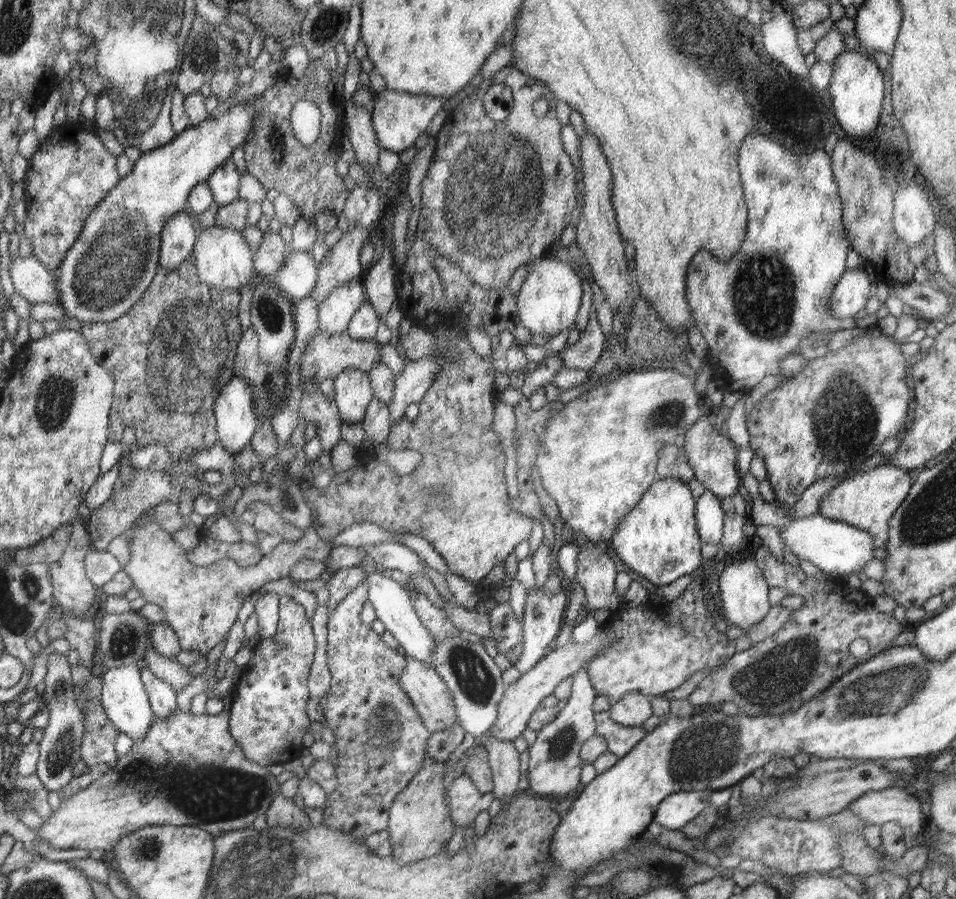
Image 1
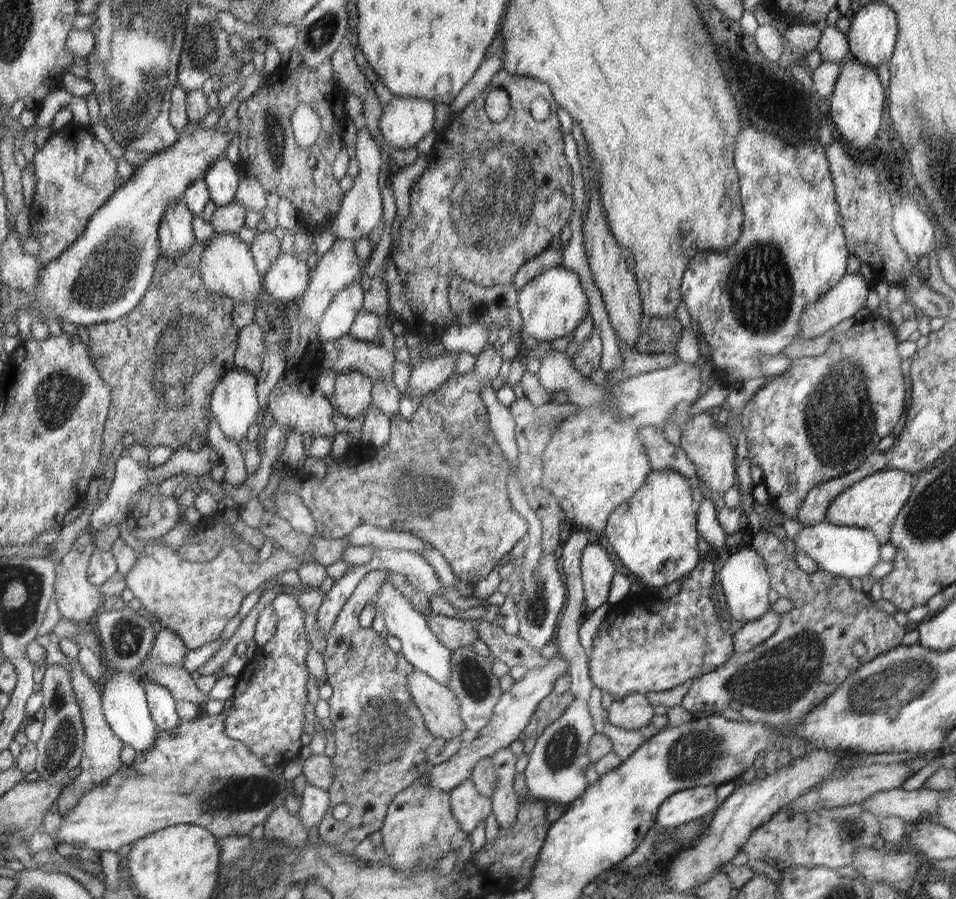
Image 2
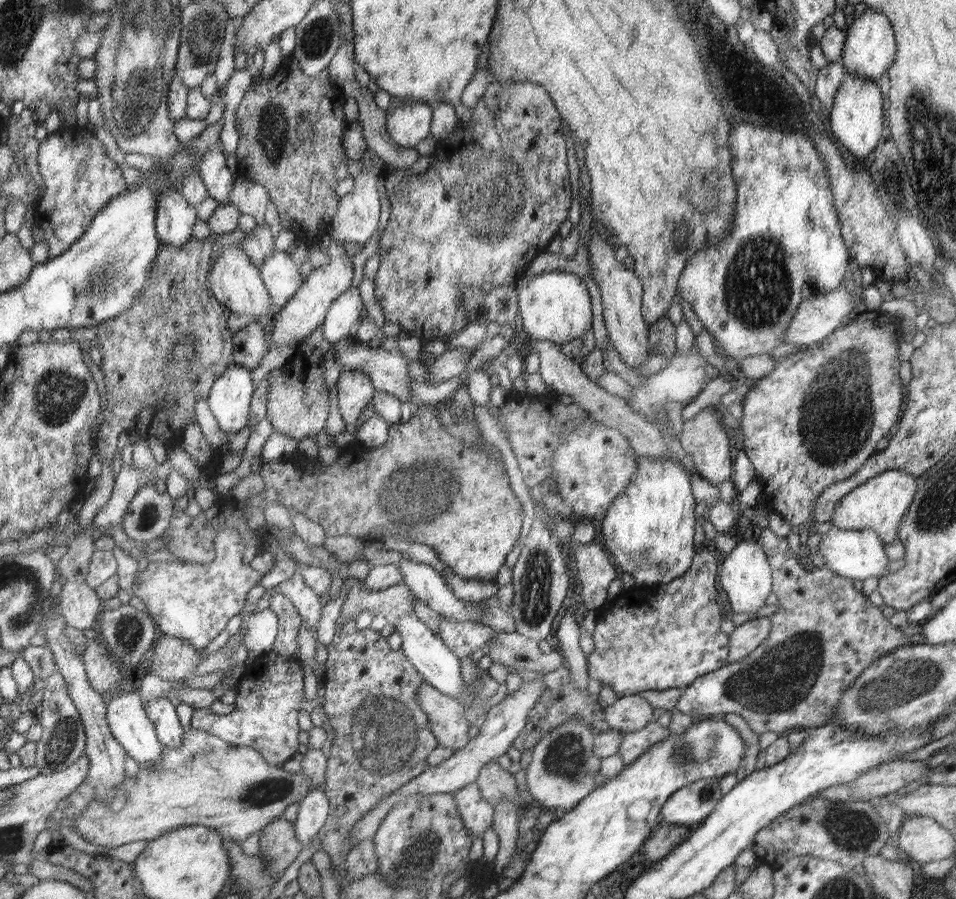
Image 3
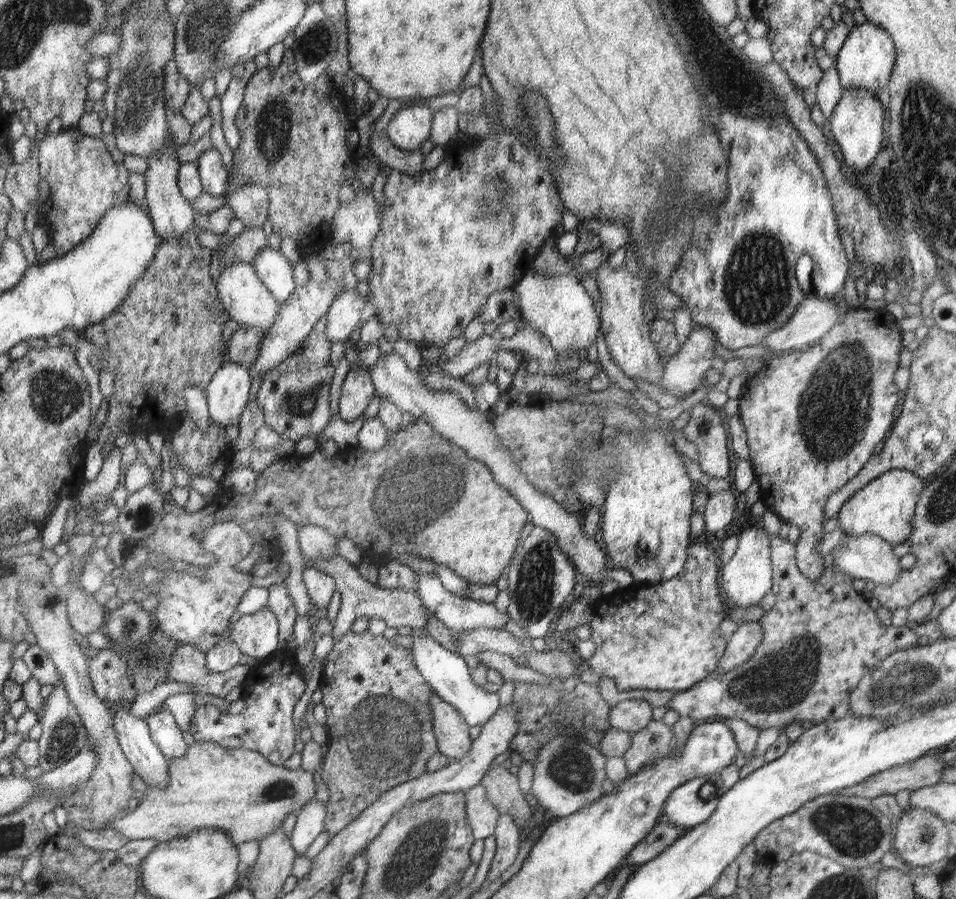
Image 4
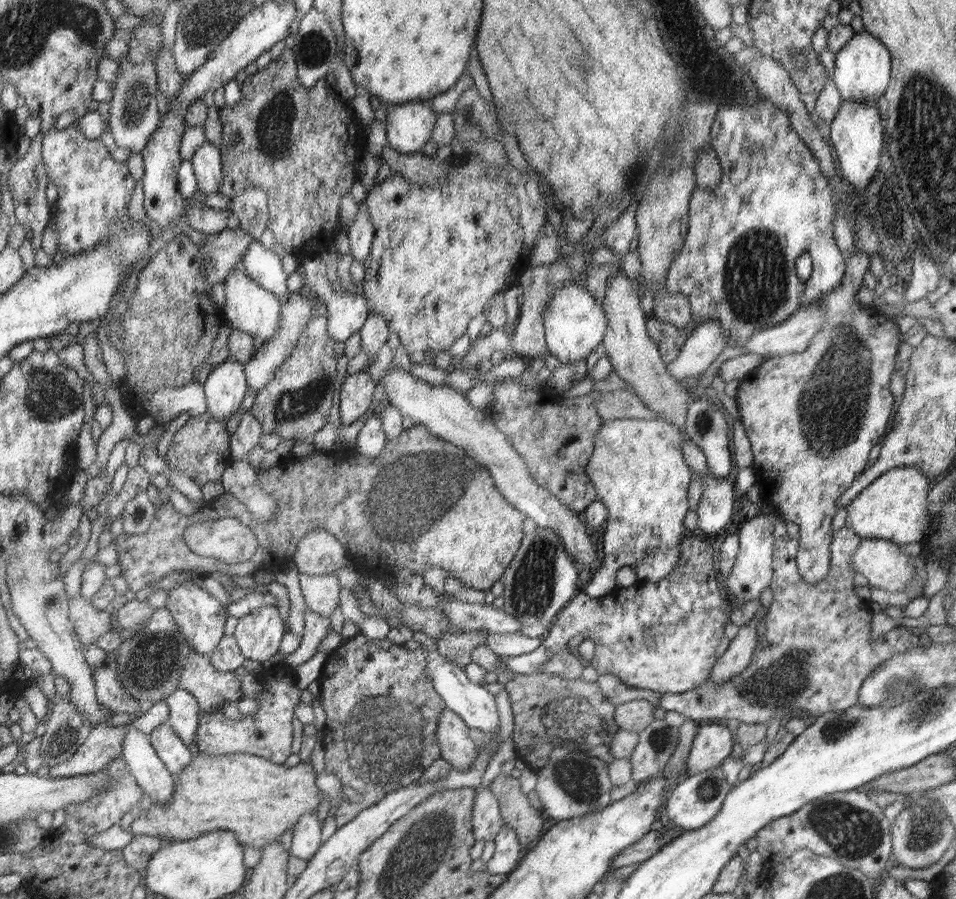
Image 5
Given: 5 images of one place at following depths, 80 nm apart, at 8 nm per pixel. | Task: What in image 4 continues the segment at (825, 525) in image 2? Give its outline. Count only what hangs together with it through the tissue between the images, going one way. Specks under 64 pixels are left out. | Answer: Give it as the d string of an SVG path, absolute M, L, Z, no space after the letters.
M875 534L849 535L848 543L829 555L829 563L838 565L847 575L879 584L890 584L903 571L900 558L894 553L894 546Z

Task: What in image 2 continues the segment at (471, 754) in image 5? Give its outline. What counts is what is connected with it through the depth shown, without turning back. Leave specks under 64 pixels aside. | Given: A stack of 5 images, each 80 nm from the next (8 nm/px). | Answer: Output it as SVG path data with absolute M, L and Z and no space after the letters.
M416 668L409 676L408 686L426 726L434 736L446 741L461 737L465 722L461 718L461 702L452 690Z

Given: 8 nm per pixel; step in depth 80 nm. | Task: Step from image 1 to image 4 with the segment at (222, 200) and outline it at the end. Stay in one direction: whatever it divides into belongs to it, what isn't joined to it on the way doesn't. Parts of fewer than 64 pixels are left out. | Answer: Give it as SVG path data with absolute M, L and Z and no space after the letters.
M214 147L204 150L198 158L198 174L206 193L211 196L225 197L229 173L224 168L220 152Z

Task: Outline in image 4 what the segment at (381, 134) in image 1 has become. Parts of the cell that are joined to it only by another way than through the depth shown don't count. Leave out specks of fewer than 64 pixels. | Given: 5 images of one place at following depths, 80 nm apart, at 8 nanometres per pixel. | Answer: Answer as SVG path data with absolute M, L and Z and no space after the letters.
M406 106L392 116L388 124L389 139L402 150L420 150L431 133L433 111L428 106Z

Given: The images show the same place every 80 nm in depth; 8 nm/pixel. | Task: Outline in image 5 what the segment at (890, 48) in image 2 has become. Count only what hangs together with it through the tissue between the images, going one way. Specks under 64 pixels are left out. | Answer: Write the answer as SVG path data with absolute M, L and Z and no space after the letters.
M863 30L855 35L835 54L835 66L831 78L843 100L875 104L884 95L892 80L892 51L877 35Z

